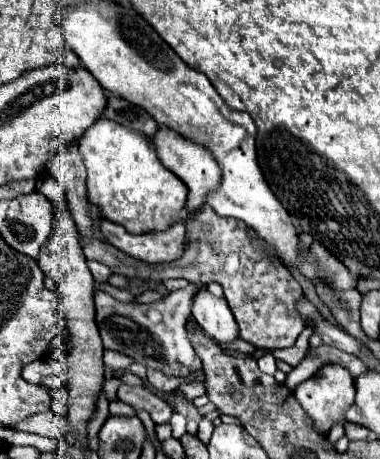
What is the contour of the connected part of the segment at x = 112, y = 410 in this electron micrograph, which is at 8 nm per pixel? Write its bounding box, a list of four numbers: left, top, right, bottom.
[109,399,136,416]

